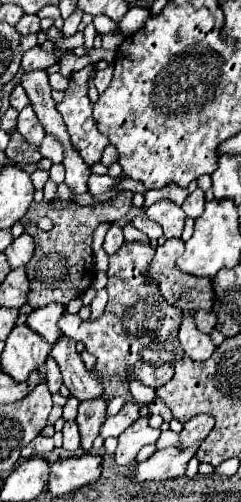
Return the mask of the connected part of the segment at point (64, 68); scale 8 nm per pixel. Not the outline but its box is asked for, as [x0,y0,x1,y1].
[58,54,92,78]

